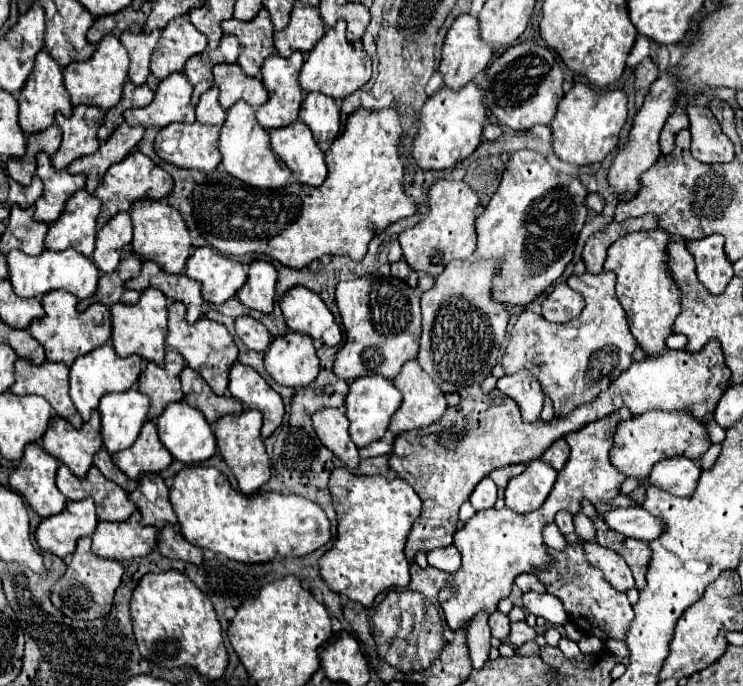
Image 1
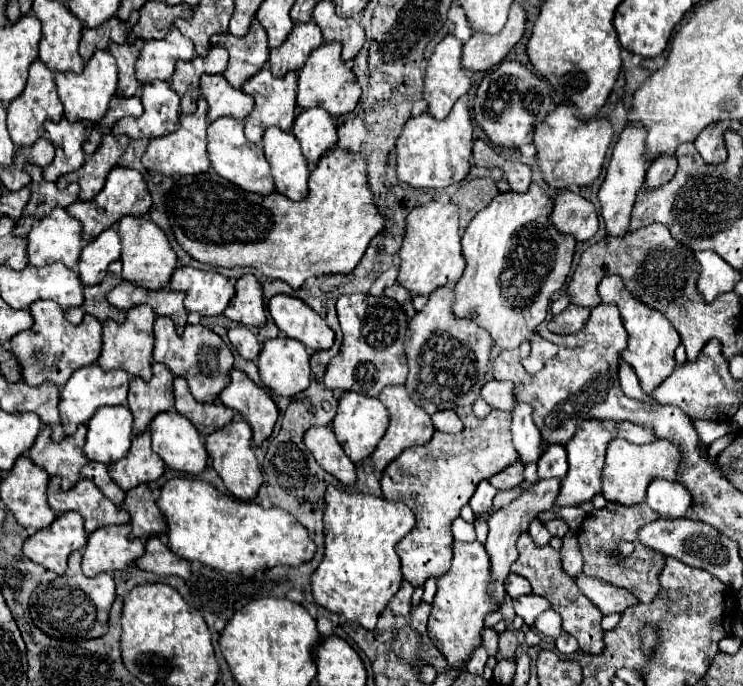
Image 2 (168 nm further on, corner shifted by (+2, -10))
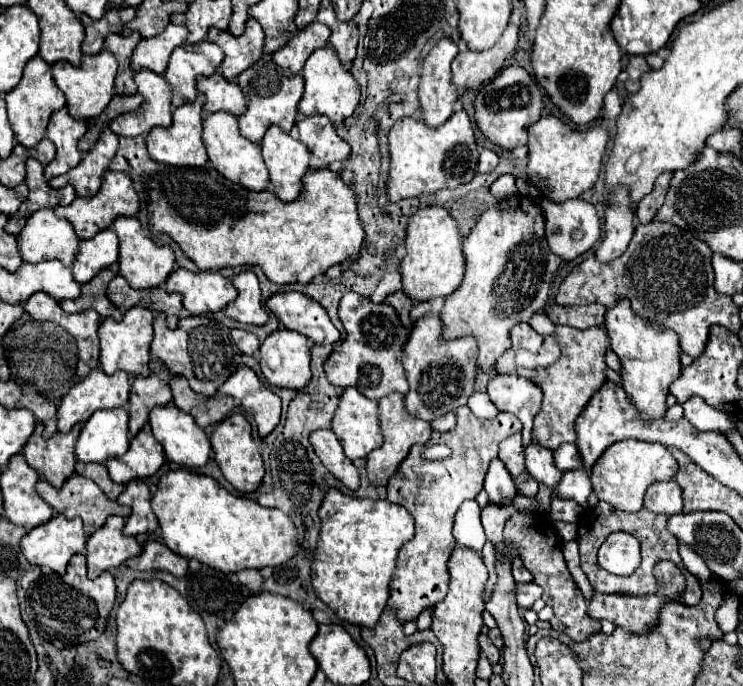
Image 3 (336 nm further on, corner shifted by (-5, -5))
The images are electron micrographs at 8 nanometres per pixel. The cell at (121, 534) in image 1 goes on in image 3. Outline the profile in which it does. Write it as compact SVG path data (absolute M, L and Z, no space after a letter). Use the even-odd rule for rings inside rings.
M110 516L102 528L98 528L86 542L88 576L96 578L110 566L120 566L126 560L140 554L140 544L136 538L122 534L124 518Z

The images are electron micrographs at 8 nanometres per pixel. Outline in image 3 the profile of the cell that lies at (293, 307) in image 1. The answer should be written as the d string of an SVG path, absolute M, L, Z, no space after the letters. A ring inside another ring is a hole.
M300 292L274 294L266 300L266 306L280 324L304 334L314 344L334 344L340 340L340 332L330 322L326 310Z

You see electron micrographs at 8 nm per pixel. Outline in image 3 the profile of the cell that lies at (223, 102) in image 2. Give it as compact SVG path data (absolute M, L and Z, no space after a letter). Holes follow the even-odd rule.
M218 72L208 78L198 78L196 86L206 96L204 114L214 114L222 110L222 112L240 116L246 110L246 98L238 90L238 84L224 80L222 74Z

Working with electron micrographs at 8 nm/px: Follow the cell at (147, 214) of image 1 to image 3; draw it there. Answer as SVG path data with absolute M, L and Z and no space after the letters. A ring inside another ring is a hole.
M118 216L112 224L112 230L118 232L120 238L120 276L124 276L128 280L130 286L134 288L156 288L162 282L166 282L166 278L170 276L170 272L174 270L174 252L170 246L158 246L156 242L152 242L152 238L146 234L146 230L140 228L140 222L132 216Z

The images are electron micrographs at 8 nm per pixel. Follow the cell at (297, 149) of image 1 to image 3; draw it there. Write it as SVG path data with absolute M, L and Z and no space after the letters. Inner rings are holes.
M270 126L260 142L262 158L270 176L270 190L282 200L292 202L302 190L302 176L308 172L310 152L306 146L278 126Z

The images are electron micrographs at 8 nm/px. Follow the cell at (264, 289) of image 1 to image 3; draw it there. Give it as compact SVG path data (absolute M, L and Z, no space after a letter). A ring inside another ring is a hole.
M250 270L240 272L238 276L232 278L232 284L238 290L238 298L226 306L224 314L242 324L256 324L256 326L266 324L268 314L260 300L260 286L256 274Z

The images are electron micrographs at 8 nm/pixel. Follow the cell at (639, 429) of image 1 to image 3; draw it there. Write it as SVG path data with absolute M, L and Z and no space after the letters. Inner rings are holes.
M622 440L614 446L608 446L602 458L592 466L592 490L598 500L608 502L610 506L622 512L636 512L642 508L646 488L654 482L670 480L678 472L678 462L662 444L652 444L644 440Z

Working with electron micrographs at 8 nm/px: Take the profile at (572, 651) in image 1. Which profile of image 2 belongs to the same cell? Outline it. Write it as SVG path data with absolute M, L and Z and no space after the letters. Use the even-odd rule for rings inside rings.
M563 633L563 635L555 641L555 645L557 645L559 653L563 653L563 655L571 655L573 651L579 649L579 647L577 647L577 639L573 639L573 637L567 635L567 633Z

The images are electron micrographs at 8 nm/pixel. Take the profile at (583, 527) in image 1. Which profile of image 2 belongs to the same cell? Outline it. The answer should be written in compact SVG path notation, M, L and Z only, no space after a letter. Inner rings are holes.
M569 531L569 533L563 537L561 559L563 559L563 569L565 569L571 577L577 577L577 575L583 571L583 555L581 555L581 551L579 551L577 531Z

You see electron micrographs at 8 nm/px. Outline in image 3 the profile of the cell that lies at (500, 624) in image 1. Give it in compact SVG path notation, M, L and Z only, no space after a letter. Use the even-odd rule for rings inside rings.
M480 634L480 636L478 636L478 644L480 644L480 652L488 658L488 662L498 664L498 660L500 660L500 650L490 642L490 638L488 638L486 634Z

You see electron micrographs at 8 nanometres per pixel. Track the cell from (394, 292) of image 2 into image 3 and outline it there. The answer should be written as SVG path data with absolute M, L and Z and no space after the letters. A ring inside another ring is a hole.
M400 290L400 292L394 292L394 294L390 294L386 300L384 300L384 304L388 304L388 306L394 306L394 310L398 310L398 316L400 316L400 320L402 320L402 324L406 326L406 328L410 328L412 326L412 322L410 322L410 318L408 318L408 314L410 314L410 310L412 310L412 306L414 306L414 302Z

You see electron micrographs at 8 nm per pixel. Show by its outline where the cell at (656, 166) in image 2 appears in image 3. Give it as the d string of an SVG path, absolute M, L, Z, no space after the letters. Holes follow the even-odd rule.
M670 172L662 174L662 176L656 180L654 190L652 190L648 196L644 196L644 198L640 200L640 204L638 204L638 208L636 208L636 216L638 216L640 224L648 224L648 222L652 222L654 214L656 214L658 208L664 204L664 196L666 196L666 192L668 192L670 178L672 178Z

